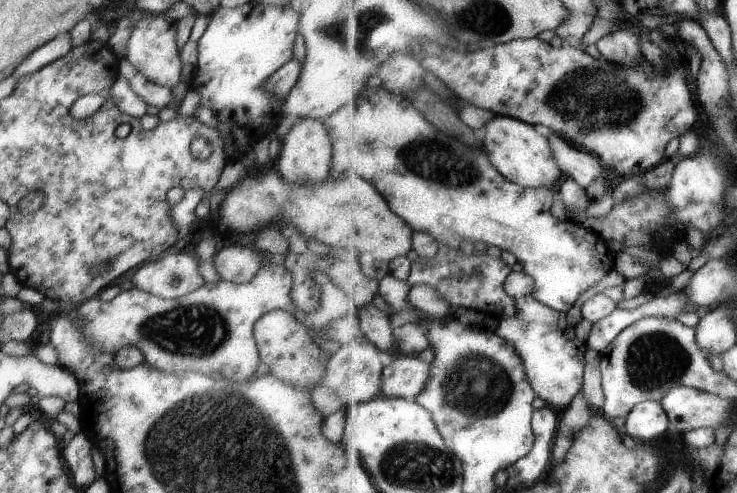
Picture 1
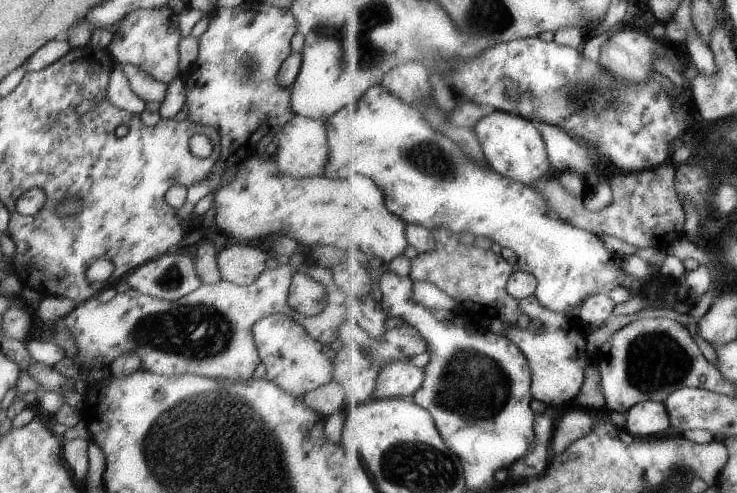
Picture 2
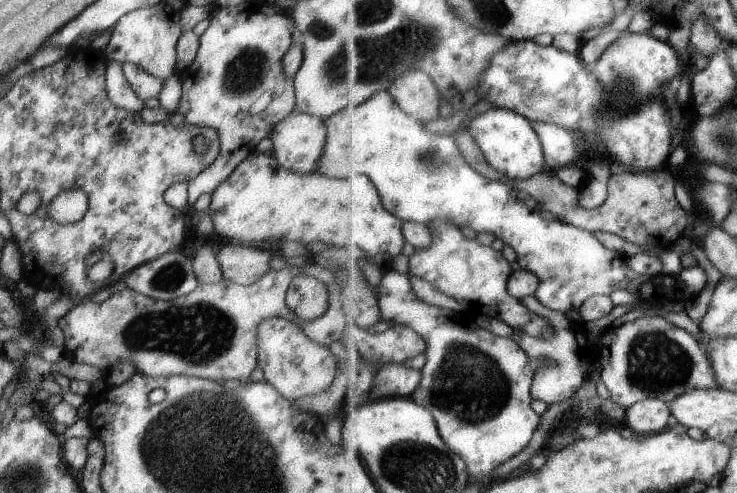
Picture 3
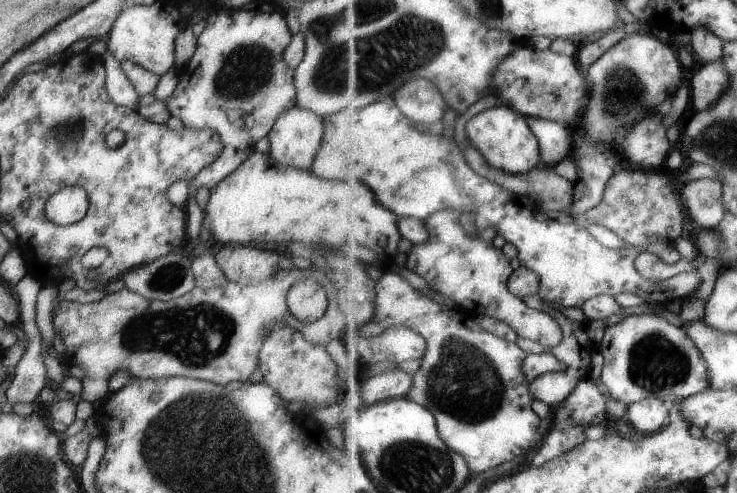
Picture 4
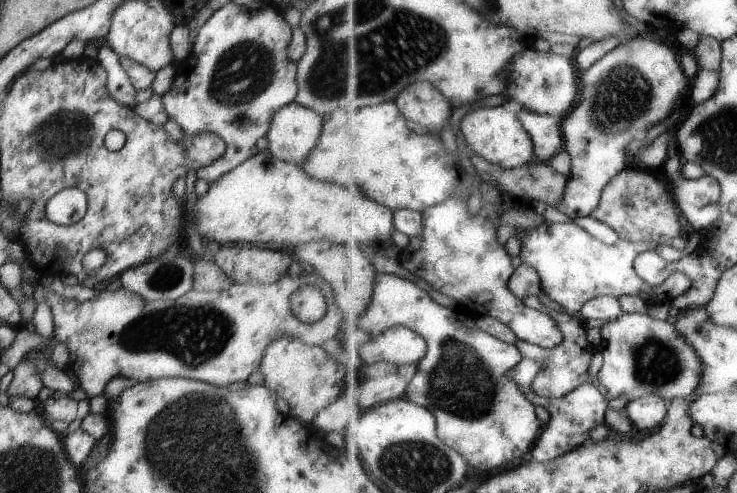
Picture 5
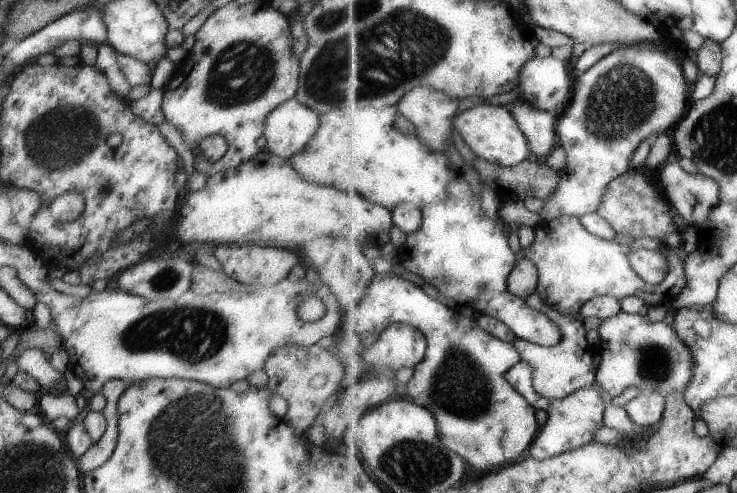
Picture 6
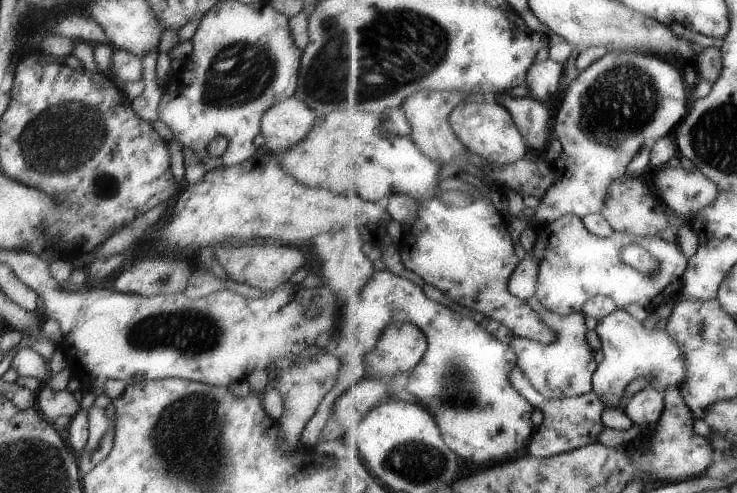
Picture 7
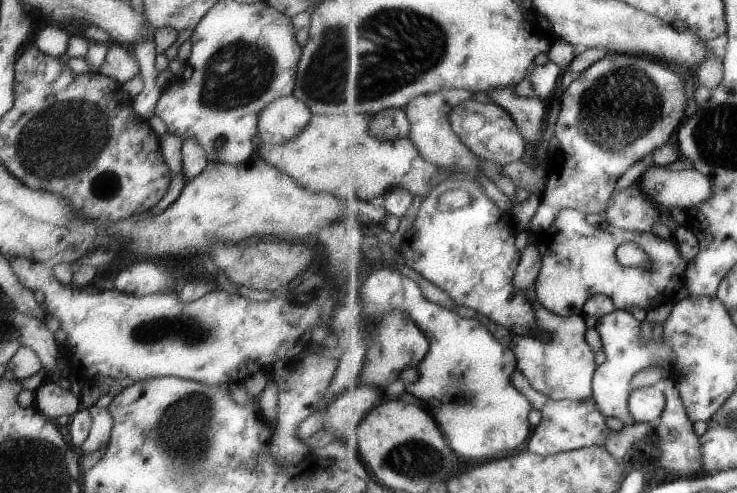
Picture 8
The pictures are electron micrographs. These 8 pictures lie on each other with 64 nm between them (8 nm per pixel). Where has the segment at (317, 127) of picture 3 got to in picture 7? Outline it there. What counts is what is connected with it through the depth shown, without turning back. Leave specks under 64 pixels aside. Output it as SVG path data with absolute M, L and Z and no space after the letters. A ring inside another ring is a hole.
M293 96L276 102L260 116L263 149L274 153L304 140L316 116L314 110Z

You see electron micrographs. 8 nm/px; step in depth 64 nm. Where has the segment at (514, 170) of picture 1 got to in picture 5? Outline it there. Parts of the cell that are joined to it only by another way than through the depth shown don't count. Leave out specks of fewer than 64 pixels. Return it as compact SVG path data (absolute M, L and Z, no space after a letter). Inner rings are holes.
M510 101L498 107L477 107L466 113L459 126L469 148L489 162L506 169L514 169L536 160L534 140L518 117L520 106L517 101Z

